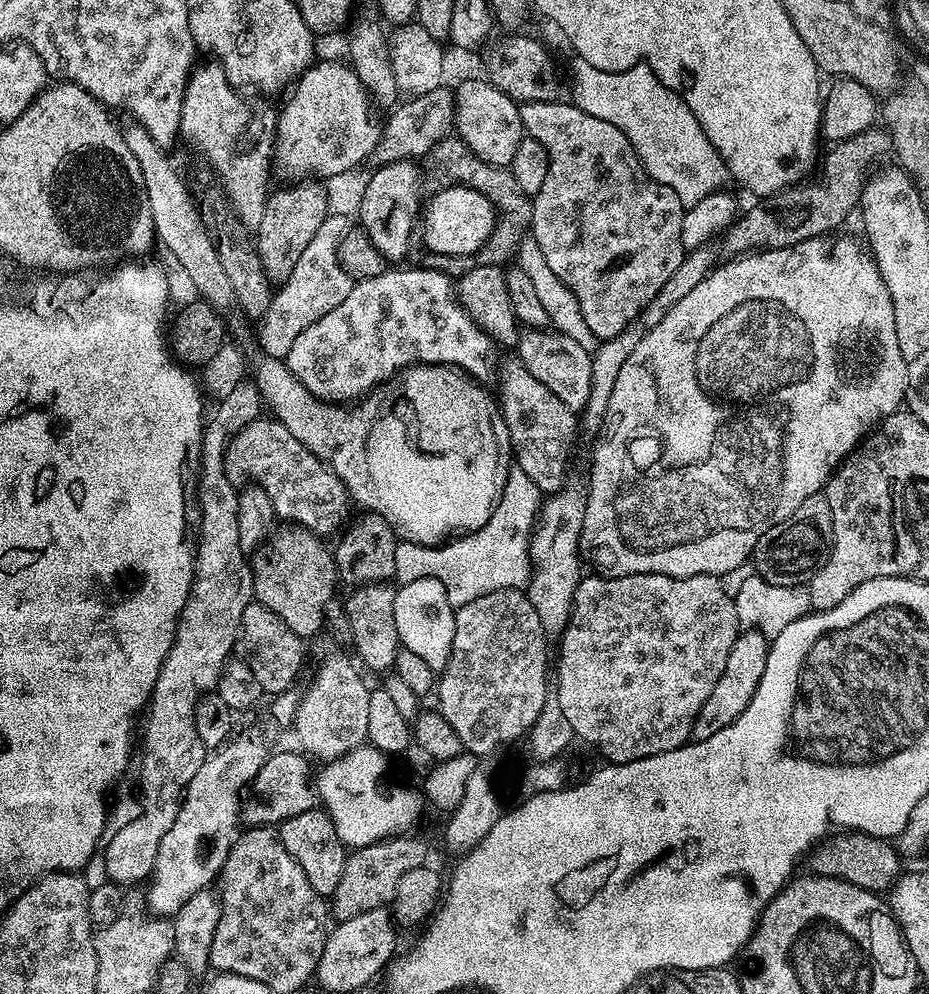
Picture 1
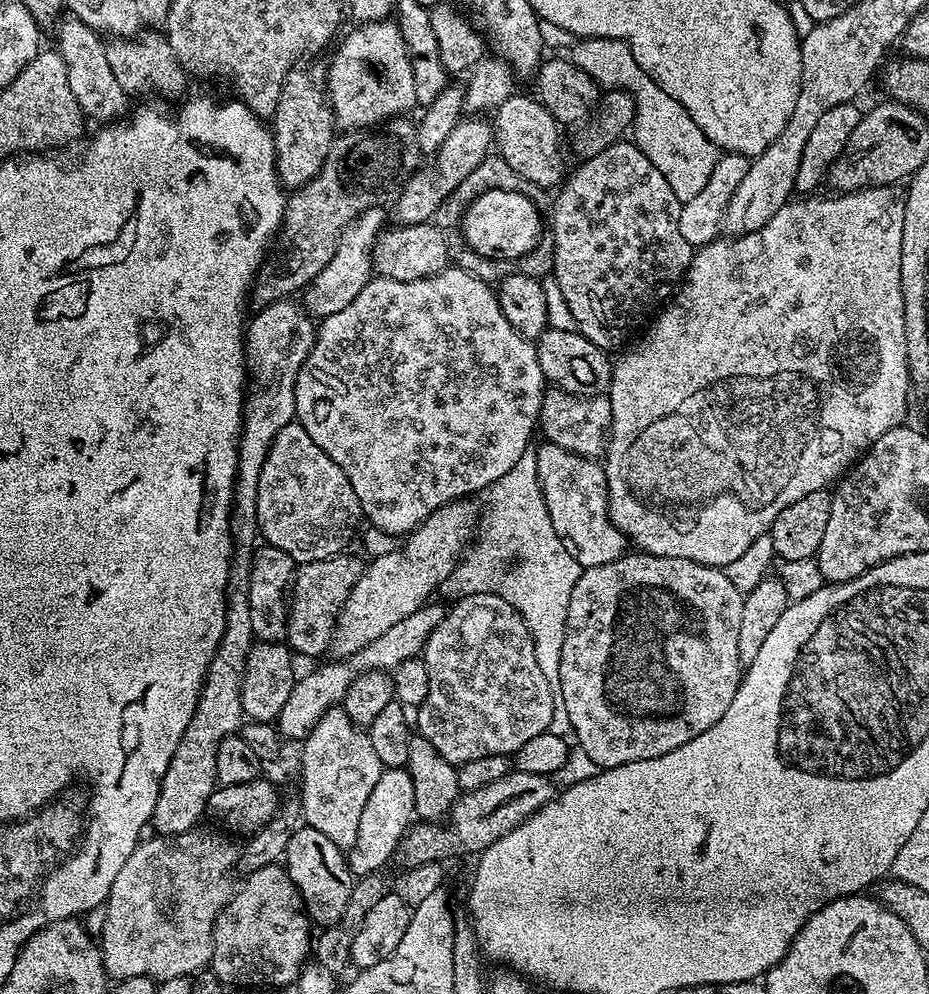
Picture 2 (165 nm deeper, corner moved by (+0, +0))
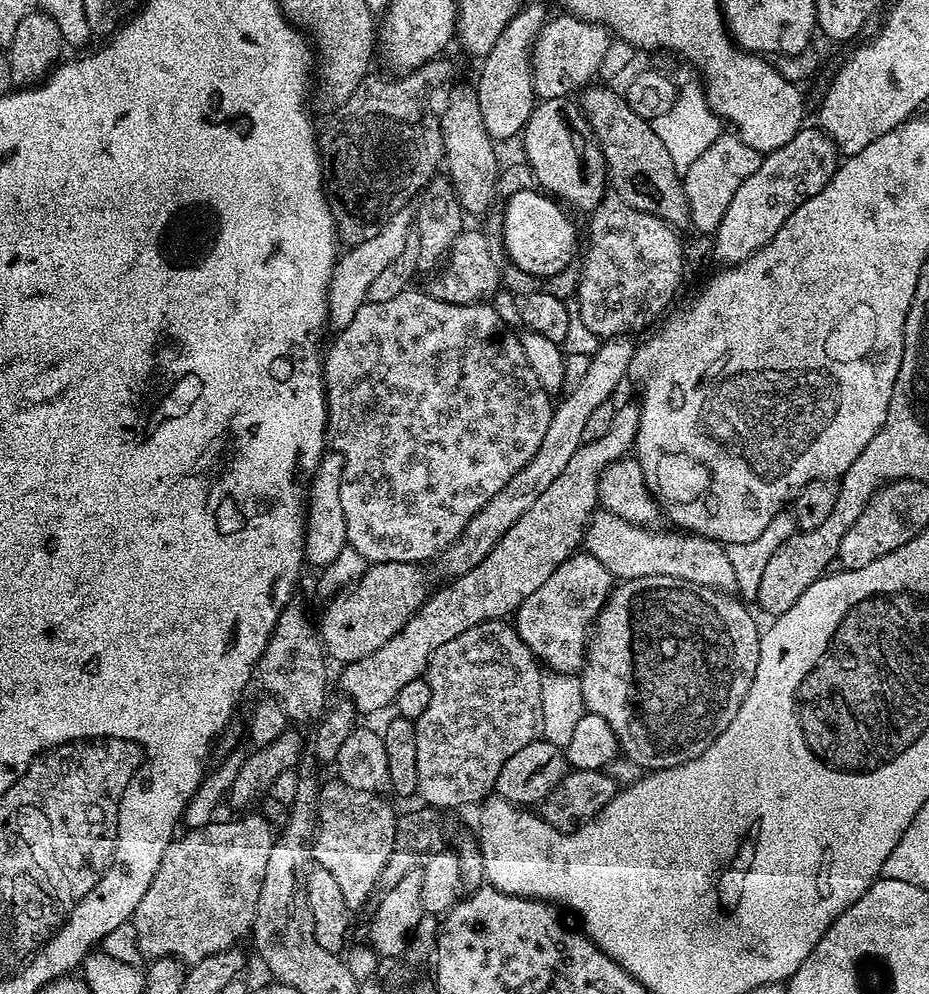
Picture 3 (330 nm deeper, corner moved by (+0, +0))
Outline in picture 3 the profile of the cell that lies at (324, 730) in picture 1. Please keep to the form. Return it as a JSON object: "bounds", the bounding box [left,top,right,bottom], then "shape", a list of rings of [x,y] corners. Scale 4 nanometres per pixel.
{"bounds":[312,782,398,910],"shape":[[[333,782],[333,784],[325,783],[320,789],[320,811],[316,818],[316,838],[312,842],[312,860],[315,861],[322,870],[330,870],[330,874],[338,882],[338,887],[342,889],[342,898],[346,898],[346,906],[349,910],[357,910],[356,908],[362,907],[368,899],[370,899],[369,901],[373,899],[372,891],[377,891],[382,870],[386,866],[390,854],[396,851],[396,818],[398,812],[397,809],[392,809],[391,806],[383,800],[384,798],[383,795],[373,794],[371,792],[353,792],[349,789],[348,785],[339,782]]]}

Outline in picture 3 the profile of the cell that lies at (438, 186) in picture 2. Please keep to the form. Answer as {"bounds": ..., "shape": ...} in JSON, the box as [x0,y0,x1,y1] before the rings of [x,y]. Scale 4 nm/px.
{"bounds":[474,3,546,142],"shape":[[[525,3],[518,15],[509,22],[494,50],[482,57],[480,81],[474,84],[482,122],[488,128],[488,137],[494,142],[519,137],[523,133],[538,97],[532,85],[532,46],[544,28],[546,15],[540,4]]]}

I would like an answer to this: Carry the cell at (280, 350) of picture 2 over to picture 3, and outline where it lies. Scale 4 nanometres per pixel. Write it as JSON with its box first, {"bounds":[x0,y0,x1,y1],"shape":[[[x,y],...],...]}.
{"bounds":[326,210,414,329],"shape":[[[405,210],[394,214],[390,218],[390,222],[386,222],[386,226],[382,226],[382,230],[378,230],[378,234],[374,234],[374,238],[366,238],[366,242],[351,245],[347,249],[348,253],[345,256],[343,253],[337,259],[328,283],[326,317],[327,323],[333,324],[333,329],[345,328],[354,319],[354,314],[358,314],[358,310],[368,300],[368,291],[374,278],[378,278],[378,274],[382,274],[382,270],[386,270],[386,266],[390,266],[399,256],[404,255],[409,247],[408,232],[410,236],[413,228],[414,216],[411,211]]]}

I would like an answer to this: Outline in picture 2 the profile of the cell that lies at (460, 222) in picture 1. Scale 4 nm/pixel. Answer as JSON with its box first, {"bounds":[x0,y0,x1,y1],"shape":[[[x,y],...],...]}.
{"bounds":[463,189,542,262],"shape":[[[492,189],[476,197],[472,204],[463,209],[464,240],[480,256],[489,256],[492,260],[511,260],[517,262],[539,243],[542,229],[542,215],[534,202],[521,192]]]}

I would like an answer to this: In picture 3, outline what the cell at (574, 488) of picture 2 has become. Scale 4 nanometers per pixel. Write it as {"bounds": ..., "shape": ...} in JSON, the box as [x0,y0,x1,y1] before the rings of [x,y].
{"bounds":[582,510,736,594],"shape":[[[600,510],[593,515],[588,521],[588,527],[584,529],[582,548],[594,558],[598,558],[598,562],[606,566],[609,574],[620,582],[647,576],[665,576],[666,578],[678,578],[682,582],[690,582],[703,588],[714,588],[725,594],[731,593],[736,588],[734,568],[730,566],[730,558],[725,545],[719,544],[717,540],[707,540],[705,536],[679,534],[674,530],[671,530],[672,532],[656,531],[660,530],[653,530],[643,524],[631,524],[610,512]]]}

